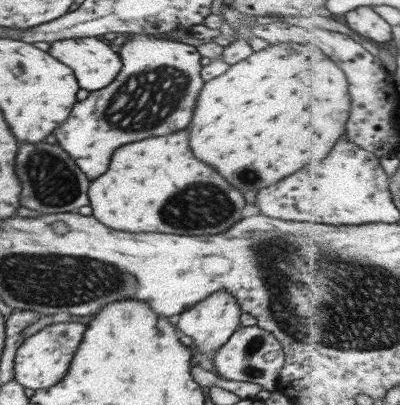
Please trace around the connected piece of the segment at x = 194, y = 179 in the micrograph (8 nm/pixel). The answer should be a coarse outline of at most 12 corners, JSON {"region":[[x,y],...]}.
{"region":[[187,129],[127,143],[88,185],[133,233],[215,235],[243,197]]}

